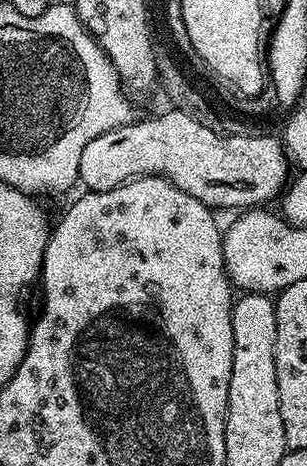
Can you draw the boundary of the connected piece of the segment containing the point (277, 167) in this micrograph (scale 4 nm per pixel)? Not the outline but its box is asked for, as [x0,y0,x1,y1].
[78,111,291,210]

